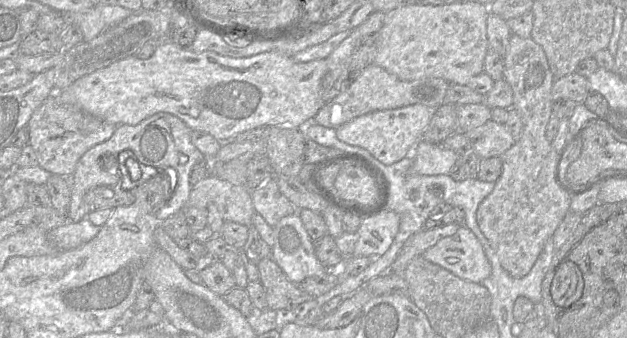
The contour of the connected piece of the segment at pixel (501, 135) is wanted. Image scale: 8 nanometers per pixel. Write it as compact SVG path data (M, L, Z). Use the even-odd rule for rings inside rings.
M493 120L471 128L465 134L472 144L472 150L480 158L500 157L516 141L504 123Z

